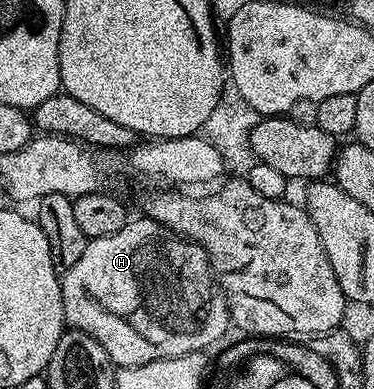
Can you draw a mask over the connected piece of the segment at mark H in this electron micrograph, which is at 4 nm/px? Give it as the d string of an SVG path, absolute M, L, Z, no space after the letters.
M148 217L130 218L129 222L119 229L119 233L111 233L111 237L99 237L86 242L83 249L83 257L71 265L61 275L61 292L63 293L63 313L65 314L66 324L72 330L82 331L91 336L108 353L109 359L118 368L138 367L147 365L151 361L160 359L174 359L180 355L186 355L192 351L205 351L209 349L212 343L217 343L225 335L225 330L230 330L231 320L229 317L229 306L225 300L225 292L217 286L212 267L209 266L209 255L197 243L191 243L182 235L175 234L171 229L159 225L153 219Z

